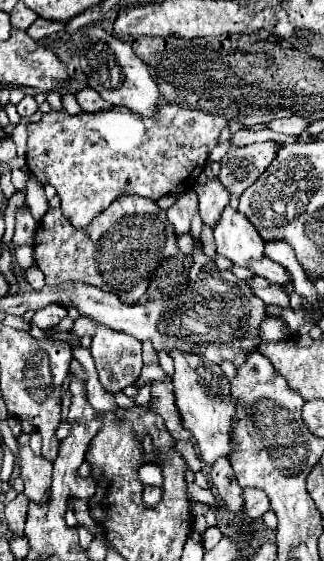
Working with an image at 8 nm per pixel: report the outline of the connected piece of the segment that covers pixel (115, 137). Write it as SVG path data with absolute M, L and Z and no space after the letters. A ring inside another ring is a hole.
M161 105L161 111L169 113L169 117L143 119L125 107L97 113L83 111L79 115L69 115L63 109L43 113L41 121L27 125L27 167L37 181L55 187L61 197L61 211L73 227L87 227L87 223L91 223L91 219L119 195L141 195L157 201L165 195L181 195L195 187L195 181L227 121L217 115L207 115L205 111L191 111L175 105Z

